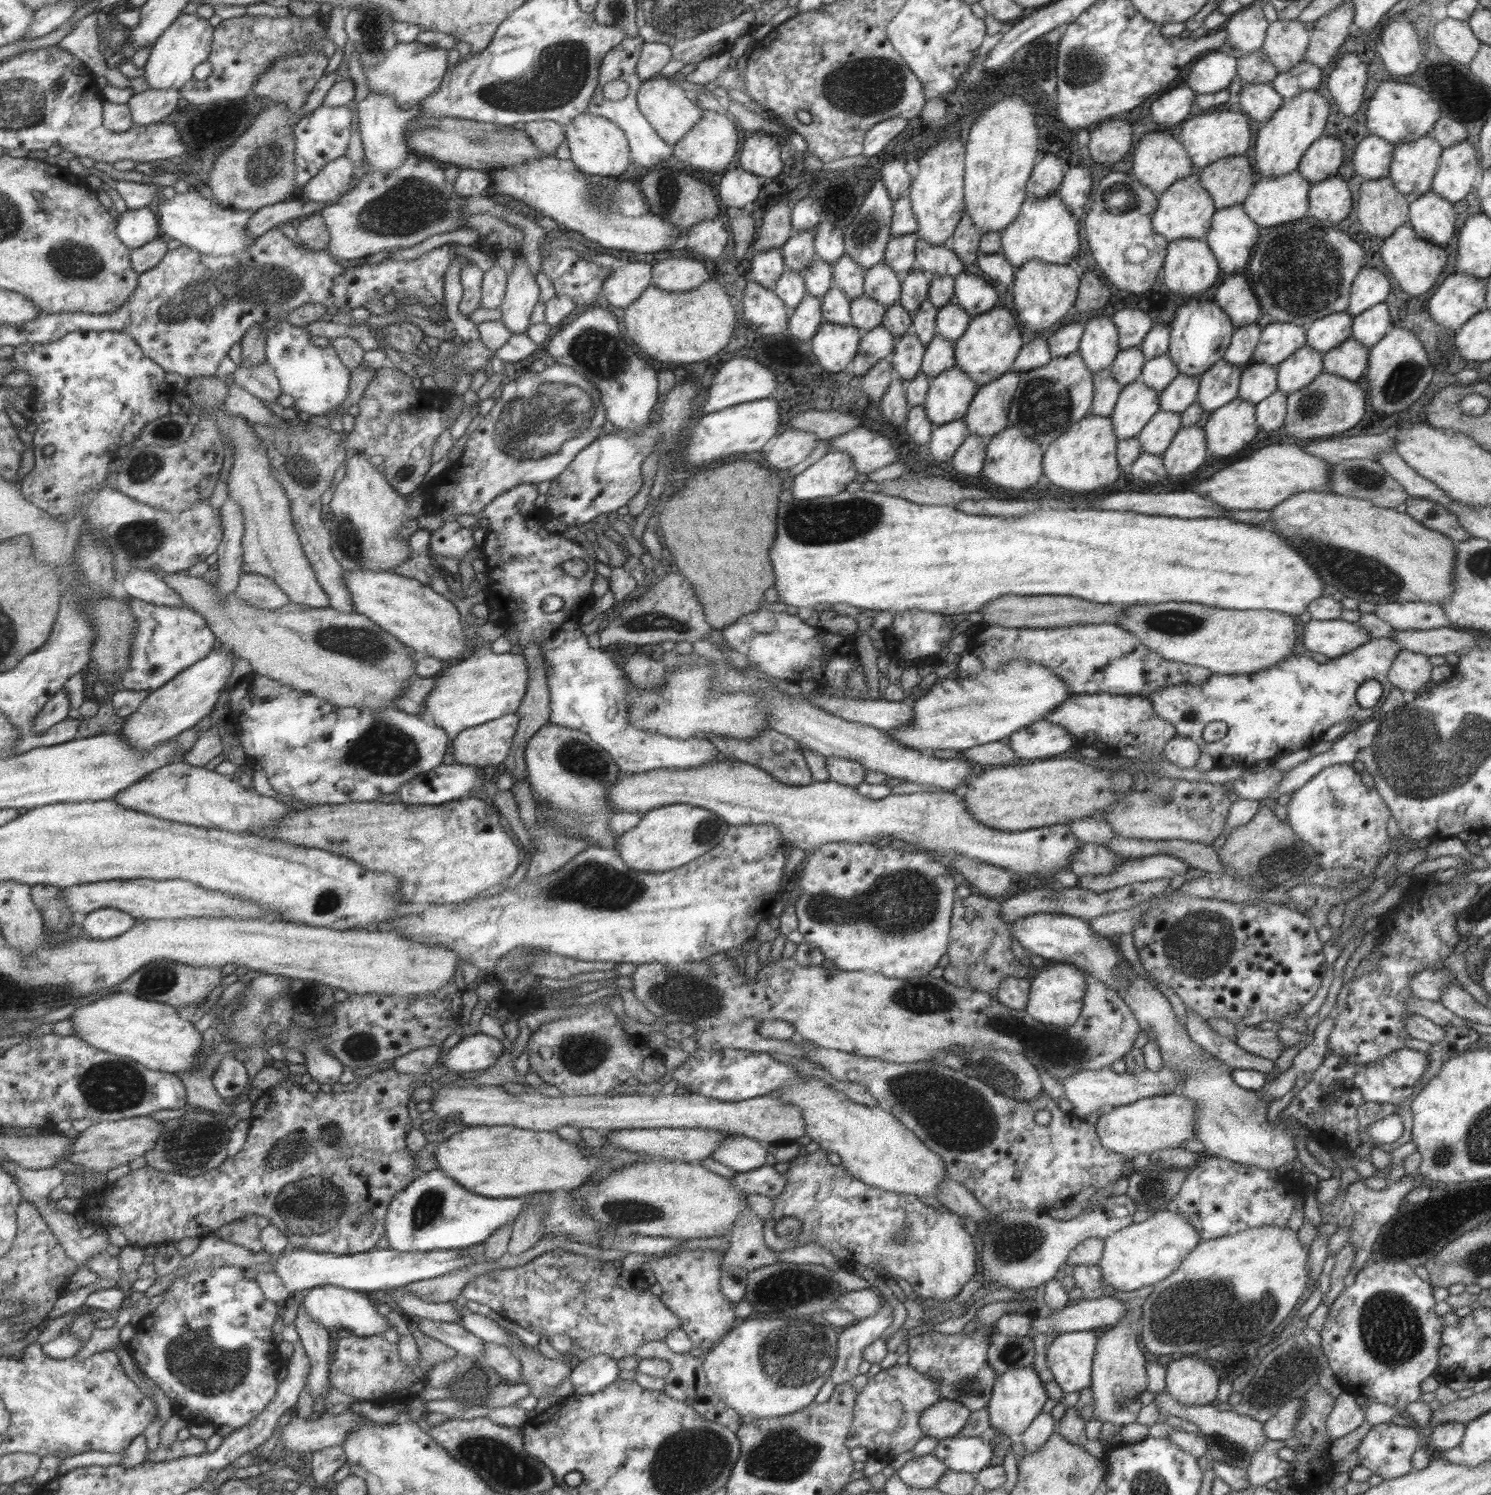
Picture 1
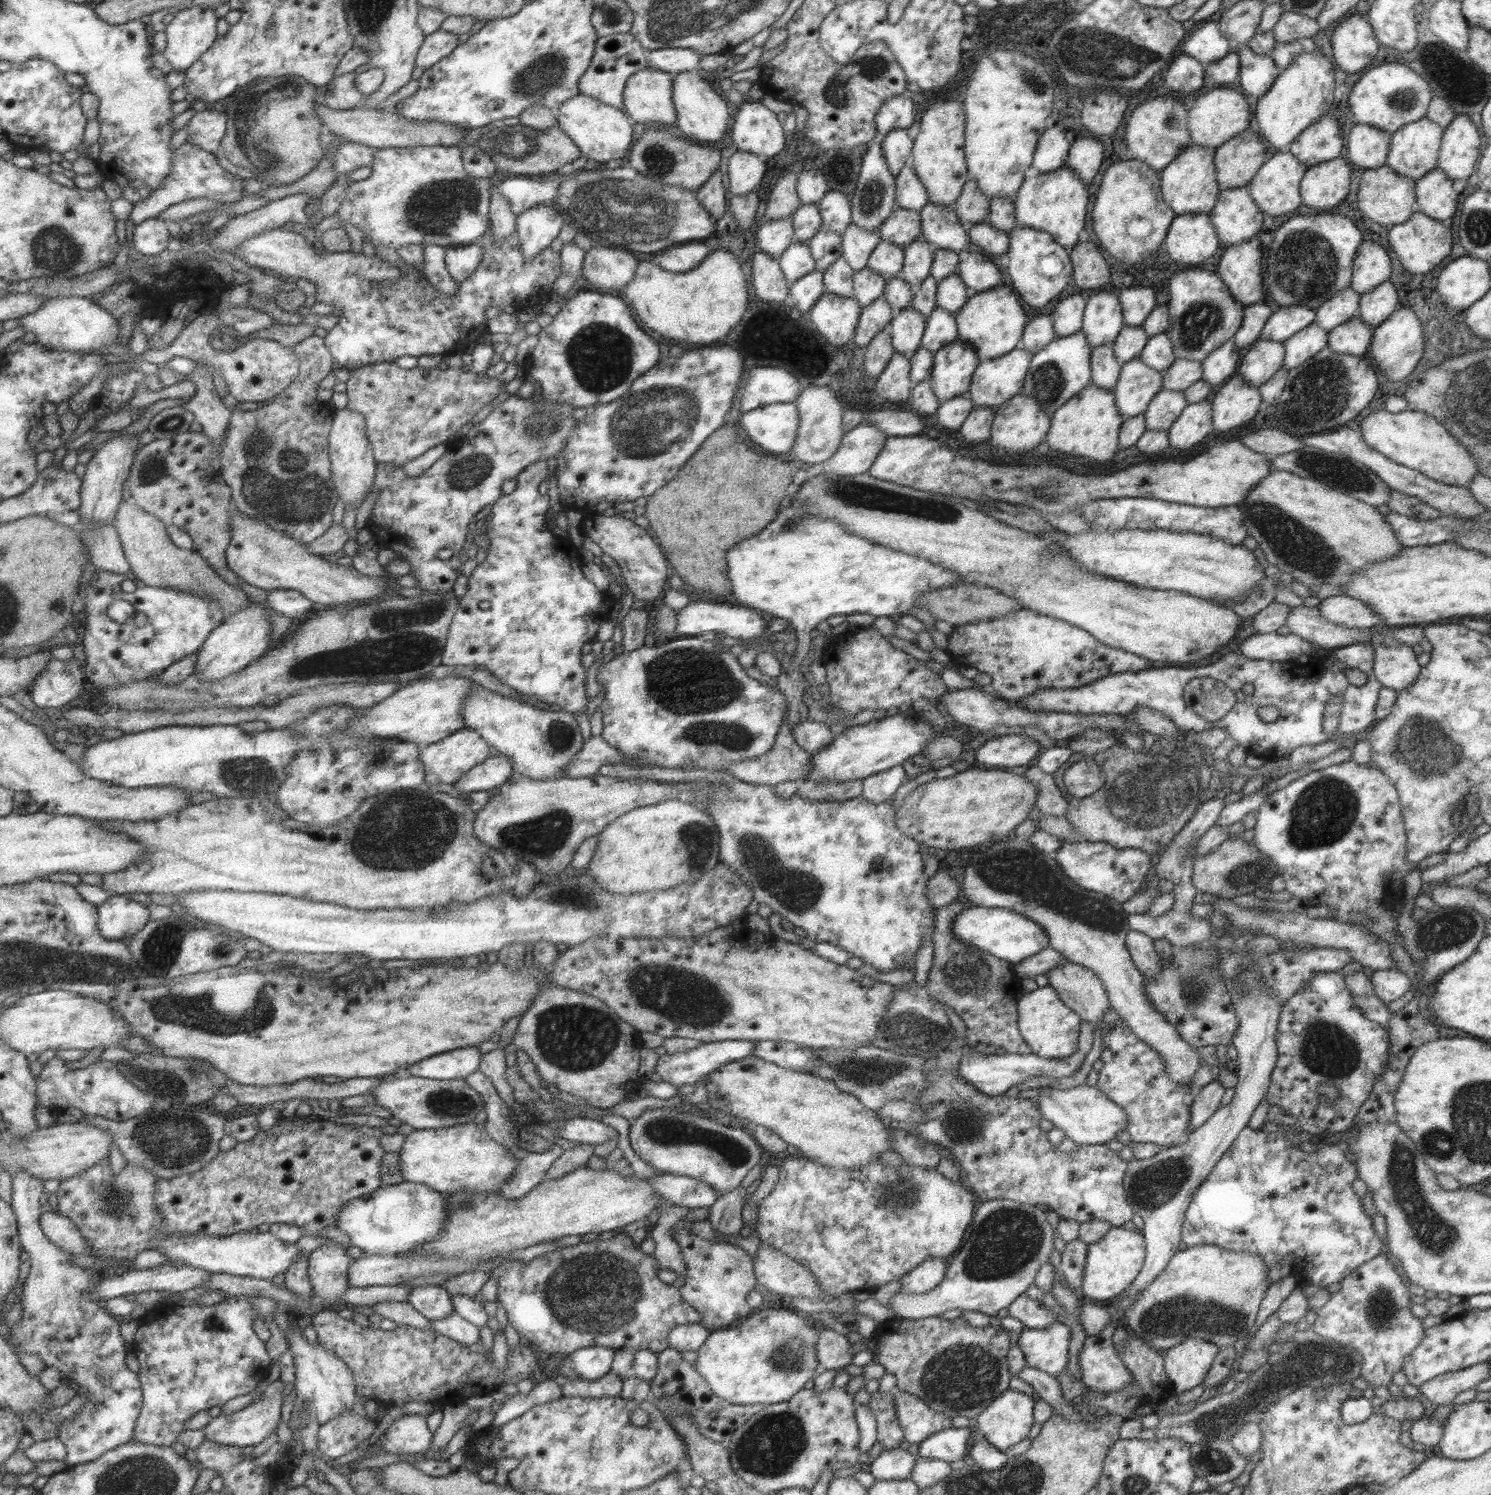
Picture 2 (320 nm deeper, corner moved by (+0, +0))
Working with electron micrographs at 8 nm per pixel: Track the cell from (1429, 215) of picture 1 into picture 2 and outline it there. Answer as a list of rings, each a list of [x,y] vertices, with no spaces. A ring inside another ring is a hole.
[[[1433,169],[1414,181],[1418,210],[1429,218],[1449,227],[1457,210],[1458,193],[1451,187],[1452,180],[1441,170]]]

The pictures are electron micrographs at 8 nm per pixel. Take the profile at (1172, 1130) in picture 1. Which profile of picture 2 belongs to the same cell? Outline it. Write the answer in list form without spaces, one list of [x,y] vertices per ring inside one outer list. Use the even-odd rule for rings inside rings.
[[[1085,1082],[1064,1090],[1045,1087],[1035,1099],[1041,1118],[1060,1128],[1075,1144],[1107,1144],[1115,1138],[1115,1133],[1126,1128],[1128,1121],[1121,1107],[1111,1102],[1096,1085],[1088,1086]]]

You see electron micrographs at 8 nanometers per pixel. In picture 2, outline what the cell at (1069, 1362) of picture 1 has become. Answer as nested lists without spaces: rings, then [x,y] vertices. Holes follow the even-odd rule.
[[[1055,1321],[1042,1329],[1022,1327],[1013,1341],[1021,1349],[1026,1365],[1055,1377],[1069,1357],[1069,1333],[1069,1327]]]

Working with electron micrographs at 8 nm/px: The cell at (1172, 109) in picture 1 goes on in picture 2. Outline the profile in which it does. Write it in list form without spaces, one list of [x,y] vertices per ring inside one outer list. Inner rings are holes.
[[[1178,50],[1163,71],[1165,88],[1171,92],[1189,94],[1207,85],[1204,66],[1187,53]]]

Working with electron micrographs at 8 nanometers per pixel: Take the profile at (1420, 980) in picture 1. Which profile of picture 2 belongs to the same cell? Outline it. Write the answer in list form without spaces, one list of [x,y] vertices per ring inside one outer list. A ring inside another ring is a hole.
[[[1395,968],[1374,970],[1368,979],[1374,990],[1372,994],[1385,1004],[1401,998],[1407,990],[1412,989],[1409,977]]]

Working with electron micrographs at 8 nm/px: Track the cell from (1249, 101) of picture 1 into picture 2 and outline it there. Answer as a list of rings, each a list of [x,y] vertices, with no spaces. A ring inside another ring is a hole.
[[[1248,44],[1238,46],[1236,50],[1239,59],[1239,86],[1246,95],[1263,96],[1269,90],[1275,77],[1281,74],[1268,54],[1255,54]]]

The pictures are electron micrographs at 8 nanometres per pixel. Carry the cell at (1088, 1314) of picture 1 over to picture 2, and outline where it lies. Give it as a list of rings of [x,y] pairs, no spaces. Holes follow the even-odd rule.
[[[1025,1293],[1007,1306],[1007,1314],[1021,1322],[1023,1327],[1032,1329],[1042,1329],[1048,1327],[1048,1324],[1057,1321],[1054,1314],[1039,1301],[1028,1298]]]

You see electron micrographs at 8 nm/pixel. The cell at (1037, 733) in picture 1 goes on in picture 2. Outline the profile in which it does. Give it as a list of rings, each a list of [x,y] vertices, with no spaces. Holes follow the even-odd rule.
[[[1017,734],[993,736],[974,751],[975,762],[988,769],[1009,770],[1029,765],[1039,745],[1031,738]]]

